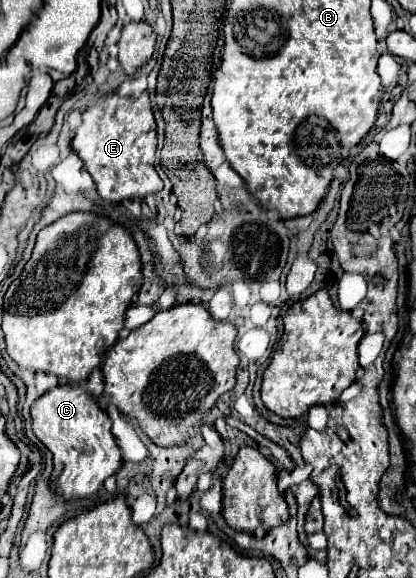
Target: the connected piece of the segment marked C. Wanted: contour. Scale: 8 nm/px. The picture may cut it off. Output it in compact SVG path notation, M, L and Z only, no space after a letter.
M56 385L54 389L46 391L32 403L32 421L34 421L34 435L52 451L54 455L54 471L58 471L58 477L54 481L56 491L64 499L74 499L74 497L90 497L94 495L106 477L114 475L120 465L122 465L122 455L120 447L116 445L116 439L112 435L112 421L108 413L98 405L98 401L88 395L80 385Z

